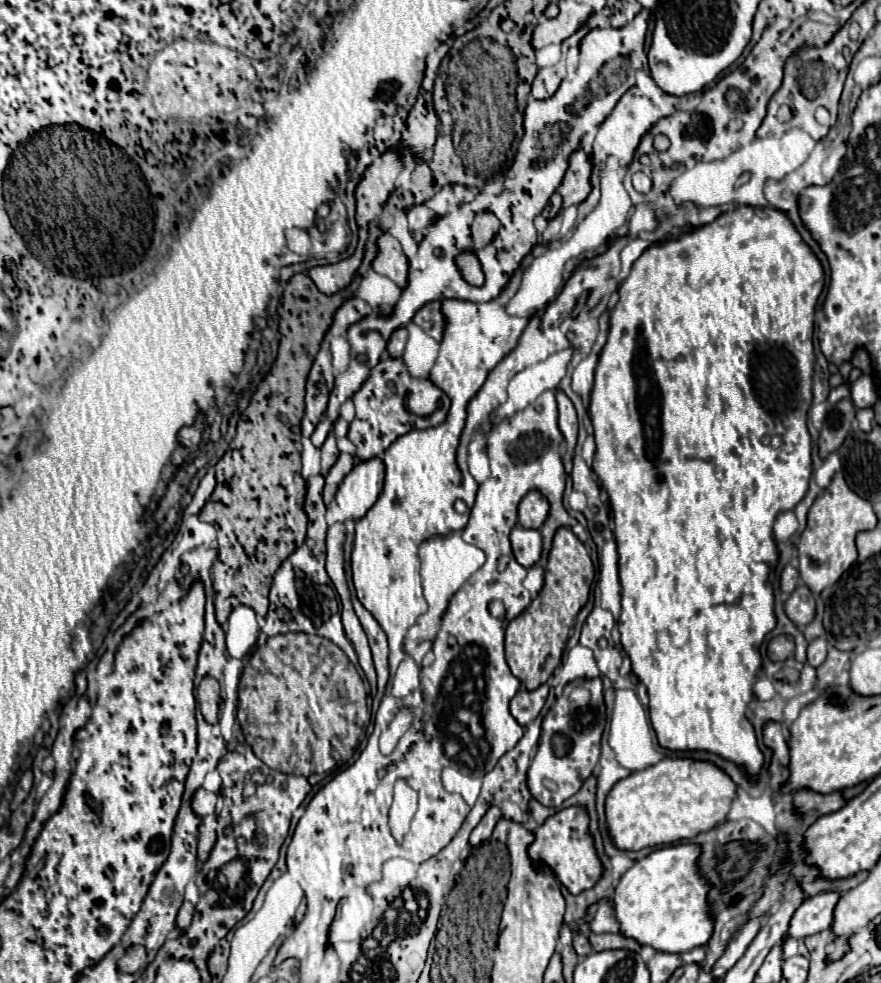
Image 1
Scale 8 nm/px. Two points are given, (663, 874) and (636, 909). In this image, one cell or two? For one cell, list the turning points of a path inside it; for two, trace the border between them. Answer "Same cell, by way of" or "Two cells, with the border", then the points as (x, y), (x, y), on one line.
Same cell, by way of (646, 892)

